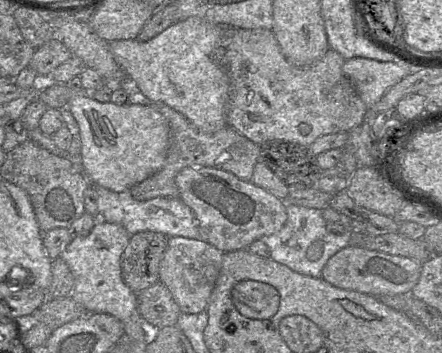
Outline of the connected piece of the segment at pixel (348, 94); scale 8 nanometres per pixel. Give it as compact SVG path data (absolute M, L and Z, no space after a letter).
M224 28L212 61L229 78L227 125L256 144L271 140L309 147L318 137L349 132L368 118L368 107L343 72L345 59L329 49L312 64L296 66L281 51L273 30Z

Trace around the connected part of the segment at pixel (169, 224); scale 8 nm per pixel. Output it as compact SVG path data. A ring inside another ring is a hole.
M89 179L88 181L89 186L92 186L99 195L99 220L120 224L131 236L139 232L151 231L165 234L167 237L181 236L202 240L198 220L193 211L180 198L156 197L138 201L133 198L130 190L113 192Z

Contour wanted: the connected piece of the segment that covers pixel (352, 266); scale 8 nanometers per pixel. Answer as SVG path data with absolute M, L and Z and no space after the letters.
M348 245L326 262L321 277L335 287L373 295L410 294L421 274L422 262L414 259Z

